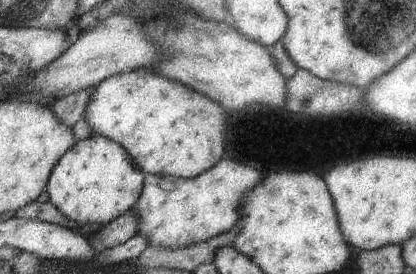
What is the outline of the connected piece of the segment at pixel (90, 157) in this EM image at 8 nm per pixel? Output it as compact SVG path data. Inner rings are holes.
M91 134L88 139L75 142L59 158L46 190L49 201L66 218L89 229L96 223L107 225L132 209L142 192L144 179L142 169L123 146L105 136Z

